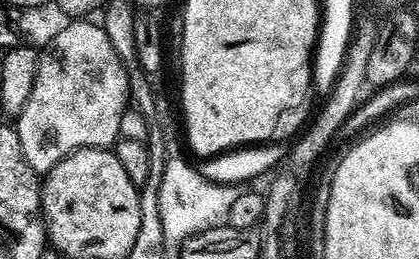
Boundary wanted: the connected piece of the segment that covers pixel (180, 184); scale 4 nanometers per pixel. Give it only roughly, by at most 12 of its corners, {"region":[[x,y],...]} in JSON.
{"region":[[166,159],[166,241],[224,225],[242,189]]}

